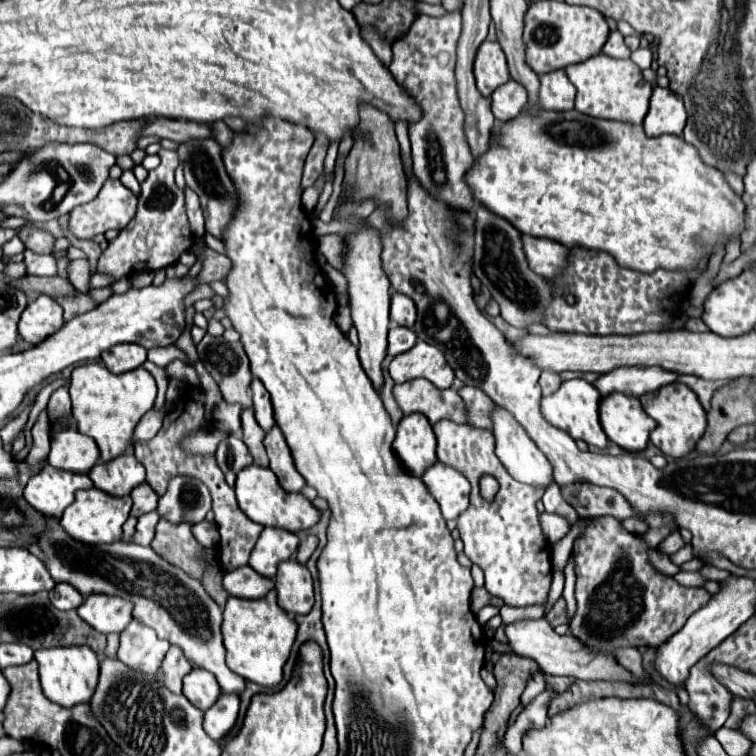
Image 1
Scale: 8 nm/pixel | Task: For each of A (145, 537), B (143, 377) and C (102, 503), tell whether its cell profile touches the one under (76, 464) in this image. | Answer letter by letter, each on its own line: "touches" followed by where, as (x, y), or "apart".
A: apart
B: touches (90, 437)
C: apart

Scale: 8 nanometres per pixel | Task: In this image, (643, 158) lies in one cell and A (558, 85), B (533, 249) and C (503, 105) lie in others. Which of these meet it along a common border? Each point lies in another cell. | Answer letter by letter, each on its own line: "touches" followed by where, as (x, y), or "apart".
A: touches (555, 110)
B: touches (548, 239)
C: touches (513, 117)

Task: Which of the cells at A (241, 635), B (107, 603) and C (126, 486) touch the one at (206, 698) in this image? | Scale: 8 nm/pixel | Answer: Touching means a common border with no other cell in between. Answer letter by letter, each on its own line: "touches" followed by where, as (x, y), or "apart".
A: apart
B: apart
C: apart

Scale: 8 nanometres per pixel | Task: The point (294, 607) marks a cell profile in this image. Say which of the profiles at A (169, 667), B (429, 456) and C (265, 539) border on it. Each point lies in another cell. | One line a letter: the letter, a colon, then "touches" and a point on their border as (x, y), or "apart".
A: apart
B: apart
C: touches (279, 564)

